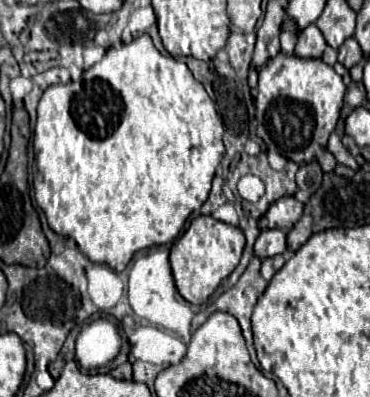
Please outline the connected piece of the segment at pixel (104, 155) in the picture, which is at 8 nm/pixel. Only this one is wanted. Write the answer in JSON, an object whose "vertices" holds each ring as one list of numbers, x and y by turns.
{"vertices":[[142,34,140,38,132,40,130,44,120,44,118,48,112,46,106,50,104,58,94,64,90,70,82,76,82,88,84,92,74,92,74,86,70,84,54,84,46,88,46,92,40,98,38,104,38,122,34,128,34,152,36,171,33,177,35,200,42,212,46,214,46,220,50,228,60,236,70,236,76,240,78,248,96,264,106,264,116,272,122,272,128,262,132,260,134,252,158,244,172,244,180,232,184,230,188,218,192,212,200,210,200,206,206,202,210,194,210,184,214,178,214,172,224,156,224,144,222,144,222,118,216,111,216,104,206,94,204,86,192,76,188,66,179,58,164,56,156,50,152,44,152,38,148,34]]}

